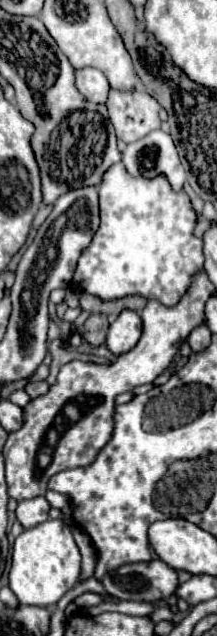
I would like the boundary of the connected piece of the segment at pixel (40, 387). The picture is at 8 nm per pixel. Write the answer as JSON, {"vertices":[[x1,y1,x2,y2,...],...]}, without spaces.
{"vertices":[[46,381,42,382,29,382,25,386,26,393,32,398,37,398,44,395,49,390,50,385]]}

